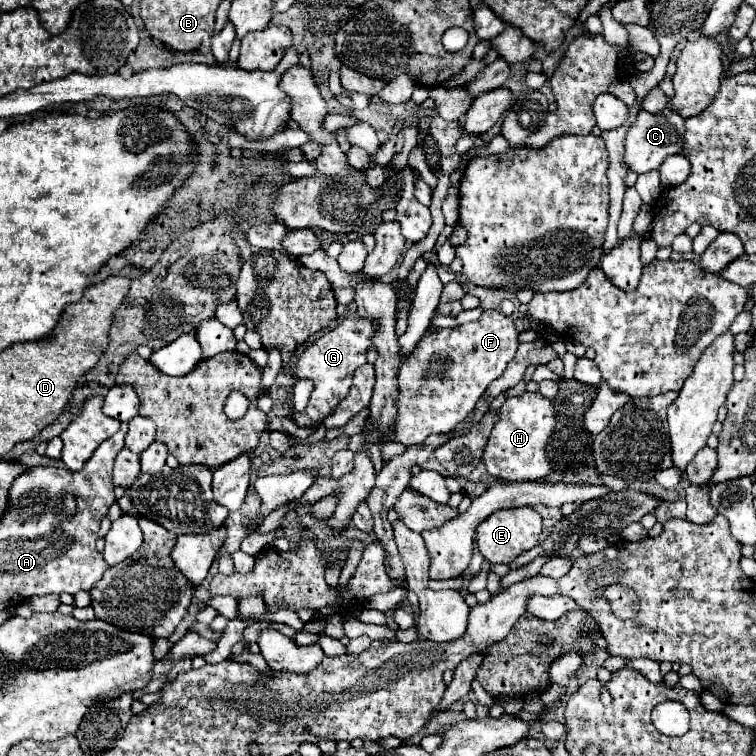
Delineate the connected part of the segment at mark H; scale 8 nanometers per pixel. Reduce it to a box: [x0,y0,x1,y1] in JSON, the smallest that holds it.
[483,392,557,482]

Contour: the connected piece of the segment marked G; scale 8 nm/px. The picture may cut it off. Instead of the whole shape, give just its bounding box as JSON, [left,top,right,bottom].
[293,316,375,426]

